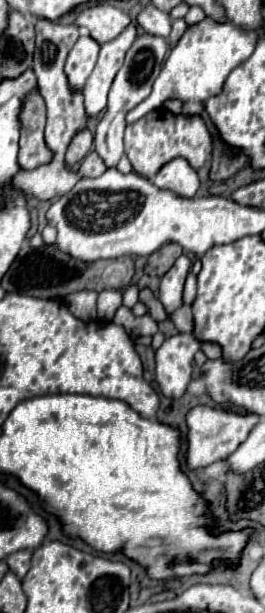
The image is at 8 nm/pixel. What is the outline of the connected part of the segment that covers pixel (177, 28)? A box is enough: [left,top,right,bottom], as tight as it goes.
[168,18,188,46]

